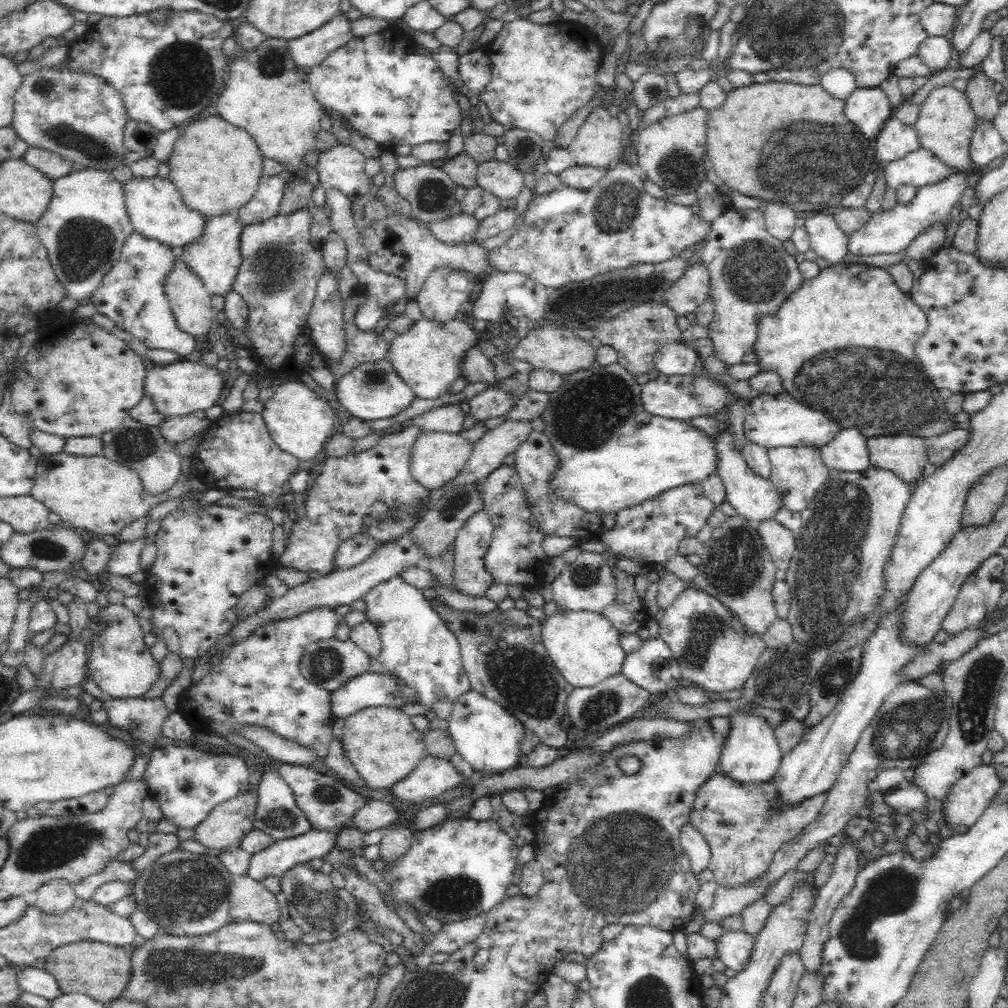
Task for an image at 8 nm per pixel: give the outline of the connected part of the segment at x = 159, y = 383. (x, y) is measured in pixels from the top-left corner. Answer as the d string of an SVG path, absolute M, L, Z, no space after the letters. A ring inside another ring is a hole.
M179 360L167 365L152 364L152 368L147 369L143 392L152 399L158 415L164 418L185 416L197 410L206 411L216 405L216 400L224 388L224 374L225 372L218 372L216 366L204 366L198 361Z

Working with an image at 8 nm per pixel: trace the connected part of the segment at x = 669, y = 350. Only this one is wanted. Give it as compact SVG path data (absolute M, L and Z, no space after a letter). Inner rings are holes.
M680 341L670 342L658 350L654 358L656 370L666 376L682 376L692 373L699 354Z

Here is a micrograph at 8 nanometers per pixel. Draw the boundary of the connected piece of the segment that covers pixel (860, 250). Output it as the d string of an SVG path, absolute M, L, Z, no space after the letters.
M966 171L956 172L936 184L917 188L916 196L910 204L896 204L894 208L874 214L868 223L856 232L848 234L848 252L858 256L870 254L894 254L902 252L920 234L932 224L946 221L955 204L960 202L964 190L968 187L969 174Z

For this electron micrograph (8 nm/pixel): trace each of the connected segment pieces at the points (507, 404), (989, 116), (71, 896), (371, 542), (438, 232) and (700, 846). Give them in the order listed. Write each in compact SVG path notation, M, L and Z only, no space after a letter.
M488 387L468 400L466 410L476 417L478 422L484 422L505 416L517 401L510 395L510 391L502 387Z
M984 71L975 73L966 85L964 94L969 100L970 106L977 116L977 119L992 121L998 114L1000 103L998 94L994 92L995 80L984 74Z
M63 878L48 880L46 884L36 890L38 897L35 906L45 914L67 912L77 900L73 887Z
M370 532L356 533L348 537L336 551L333 558L333 568L345 569L365 561L378 547L383 544Z
M456 214L442 221L430 222L428 227L436 240L446 243L470 243L476 234L478 219L464 214Z
M688 821L680 829L681 847L689 856L691 871L698 875L708 868L711 850L707 840Z

